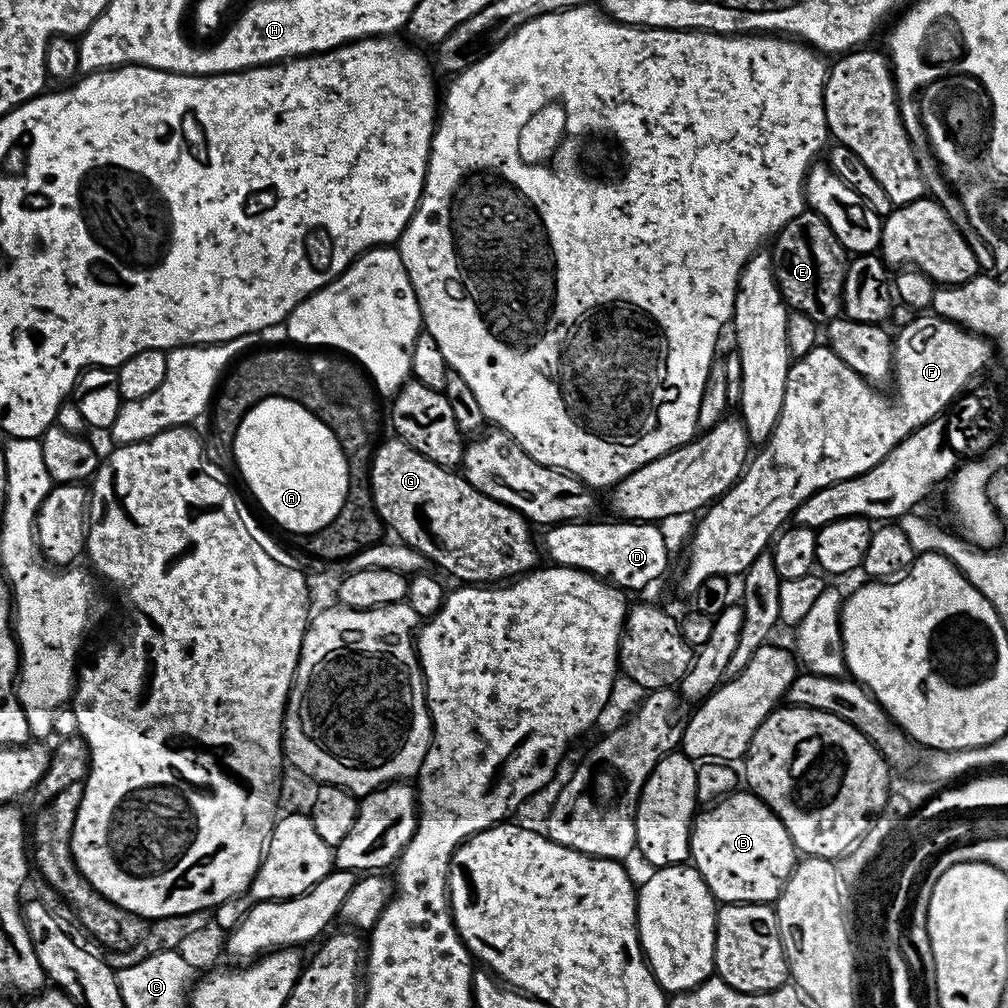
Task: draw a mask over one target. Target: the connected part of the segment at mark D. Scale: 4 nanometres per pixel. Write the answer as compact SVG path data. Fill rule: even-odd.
M588 520L572 521L553 525L545 531L546 550L555 565L589 572L615 587L640 590L656 581L666 570L668 548L661 527L647 521L613 521L596 524Z

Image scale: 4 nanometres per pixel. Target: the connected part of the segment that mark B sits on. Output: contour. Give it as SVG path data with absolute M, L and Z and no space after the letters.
M737 790L724 797L723 800L715 801L711 805L709 812L701 811L696 819L692 822L692 846L690 849L691 863L702 874L702 878L706 882L706 886L711 890L713 896L716 897L720 904L772 904L780 896L780 892L784 888L784 884L790 878L790 874L796 868L798 863L798 853L796 844L790 838L790 834L786 830L786 826L782 826L780 819L775 816L762 801L752 792L747 790Z

